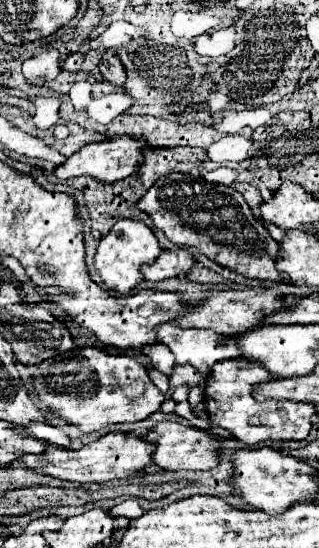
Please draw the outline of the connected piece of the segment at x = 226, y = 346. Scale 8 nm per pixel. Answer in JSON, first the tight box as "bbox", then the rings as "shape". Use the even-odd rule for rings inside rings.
{"bbox":[159,324,243,374],"shape":[[[161,324],[159,340],[171,348],[179,364],[191,364],[201,374],[211,372],[213,364],[221,360],[243,358],[235,340],[227,340],[207,330],[185,330],[177,324]]]}

